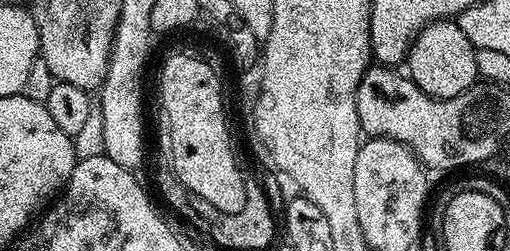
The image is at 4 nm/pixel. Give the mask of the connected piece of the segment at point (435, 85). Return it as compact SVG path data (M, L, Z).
M452 19L435 21L425 27L416 36L408 49L406 58L407 76L426 95L442 99L450 99L454 95L462 95L470 86L477 84L476 48L462 35L462 27Z

